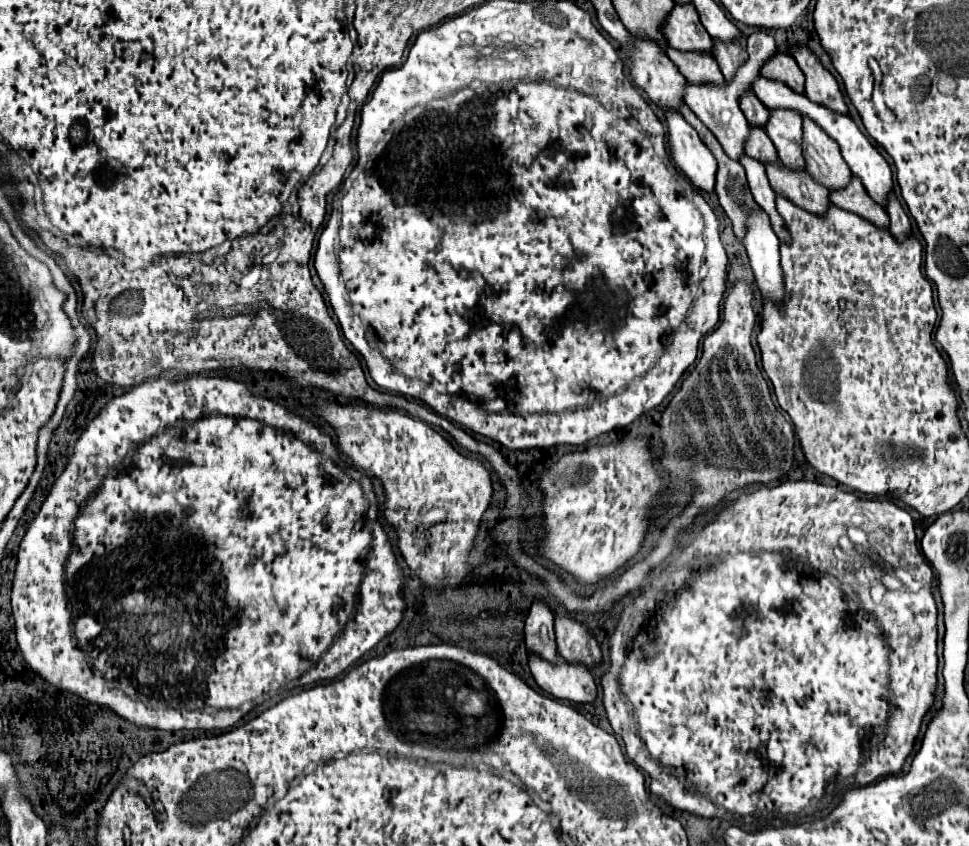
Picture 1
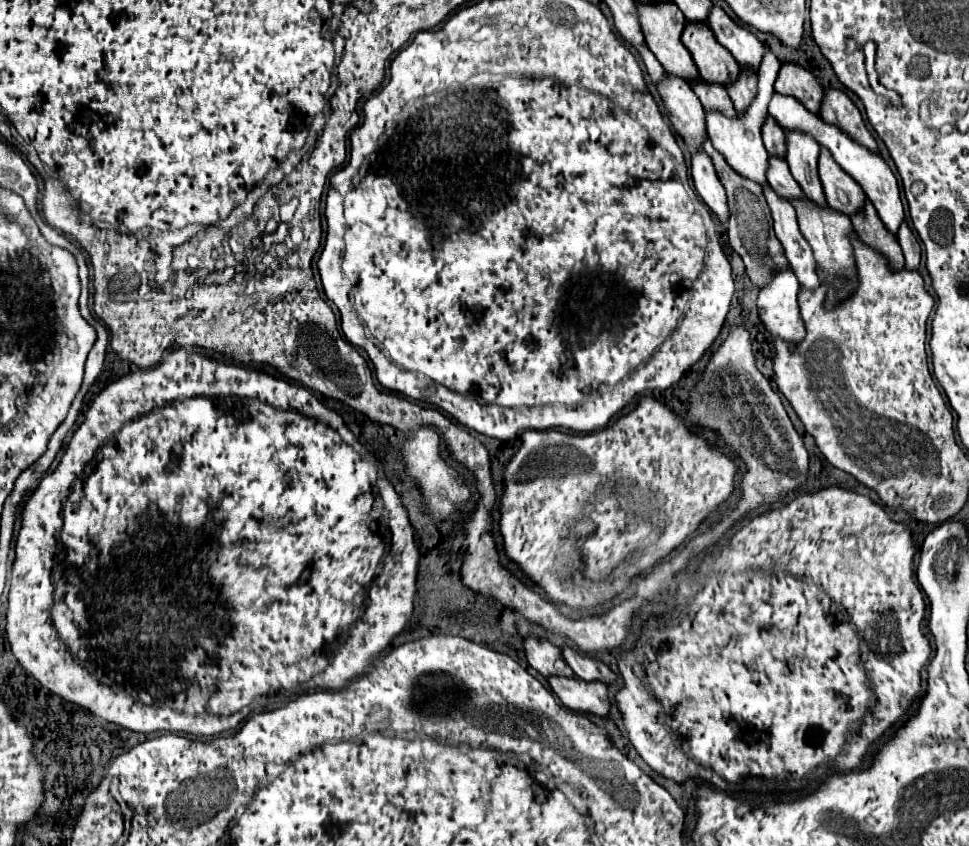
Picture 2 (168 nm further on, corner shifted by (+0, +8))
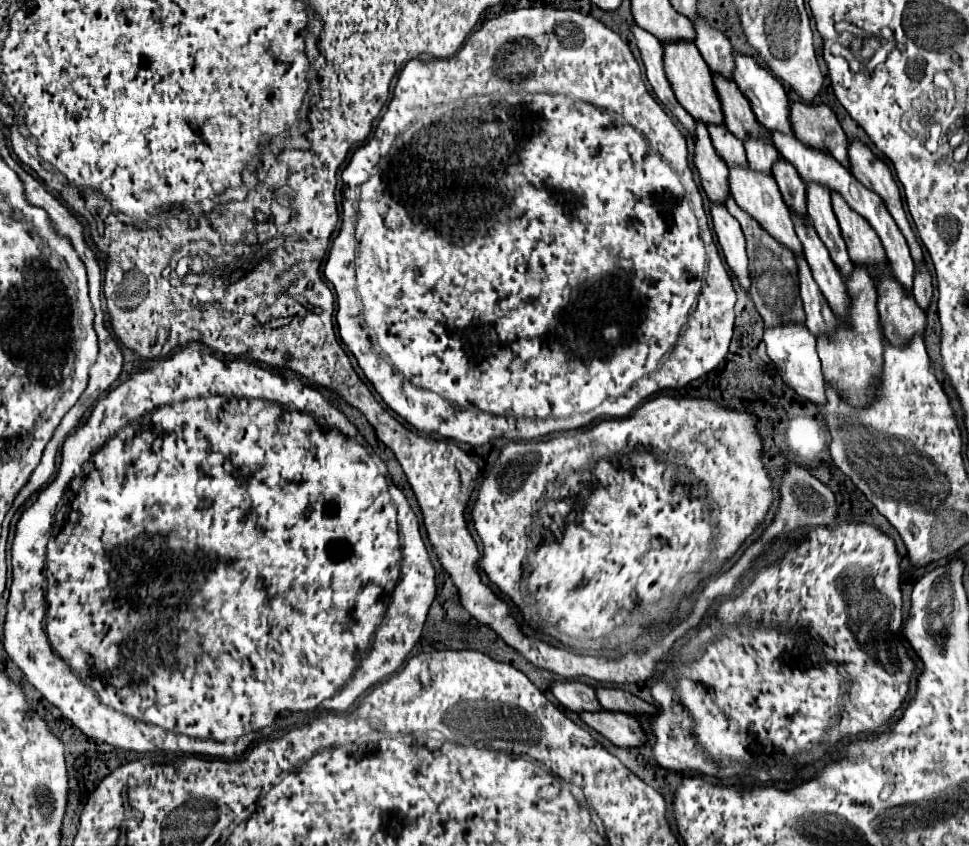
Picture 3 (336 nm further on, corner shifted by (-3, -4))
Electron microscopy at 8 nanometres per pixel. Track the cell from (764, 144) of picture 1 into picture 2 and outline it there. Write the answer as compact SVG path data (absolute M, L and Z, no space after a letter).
M770 156L768 182L770 182L772 190L774 190L780 198L784 198L784 200L788 200L788 202L792 202L792 200L804 200L804 192L800 190L798 182L792 178L788 164L786 164L784 160L776 158L776 156Z

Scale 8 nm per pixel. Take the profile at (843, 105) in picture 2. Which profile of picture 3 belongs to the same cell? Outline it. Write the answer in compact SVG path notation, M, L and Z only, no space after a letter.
M853 138L849 140L847 144L847 154L849 154L849 166L851 166L851 174L861 180L867 188L871 188L873 192L877 192L887 210L891 212L891 216L895 218L899 230L903 232L903 236L907 238L907 244L911 248L911 256L913 260L923 260L923 254L921 254L921 248L919 248L919 242L907 222L907 216L903 212L903 206L901 206L901 196L899 196L899 188L891 176L891 170L889 166L879 160L871 150L869 146L865 146L861 140Z

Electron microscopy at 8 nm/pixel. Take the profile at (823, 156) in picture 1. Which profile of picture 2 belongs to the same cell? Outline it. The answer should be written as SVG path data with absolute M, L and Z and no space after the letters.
M822 148L820 152L818 170L830 208L836 208L846 216L852 216L864 208L866 204L864 192L842 168L838 168L838 164L832 160L826 148Z

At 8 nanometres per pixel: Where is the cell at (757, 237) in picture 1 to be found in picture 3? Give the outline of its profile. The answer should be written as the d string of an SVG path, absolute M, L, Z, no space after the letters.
M787 322L787 324L779 324L779 326L769 326L769 328L765 328L763 340L767 344L767 356L777 366L785 384L789 384L805 400L809 400L813 404L823 404L825 392L823 392L821 362L815 352L815 336L809 332L809 328L803 322Z

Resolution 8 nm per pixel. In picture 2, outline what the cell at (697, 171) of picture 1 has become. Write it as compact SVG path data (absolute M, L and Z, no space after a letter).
M692 150L692 178L694 178L696 192L700 194L704 204L718 216L722 224L726 224L730 218L726 192L714 172L710 156L704 150L698 150L698 152Z

